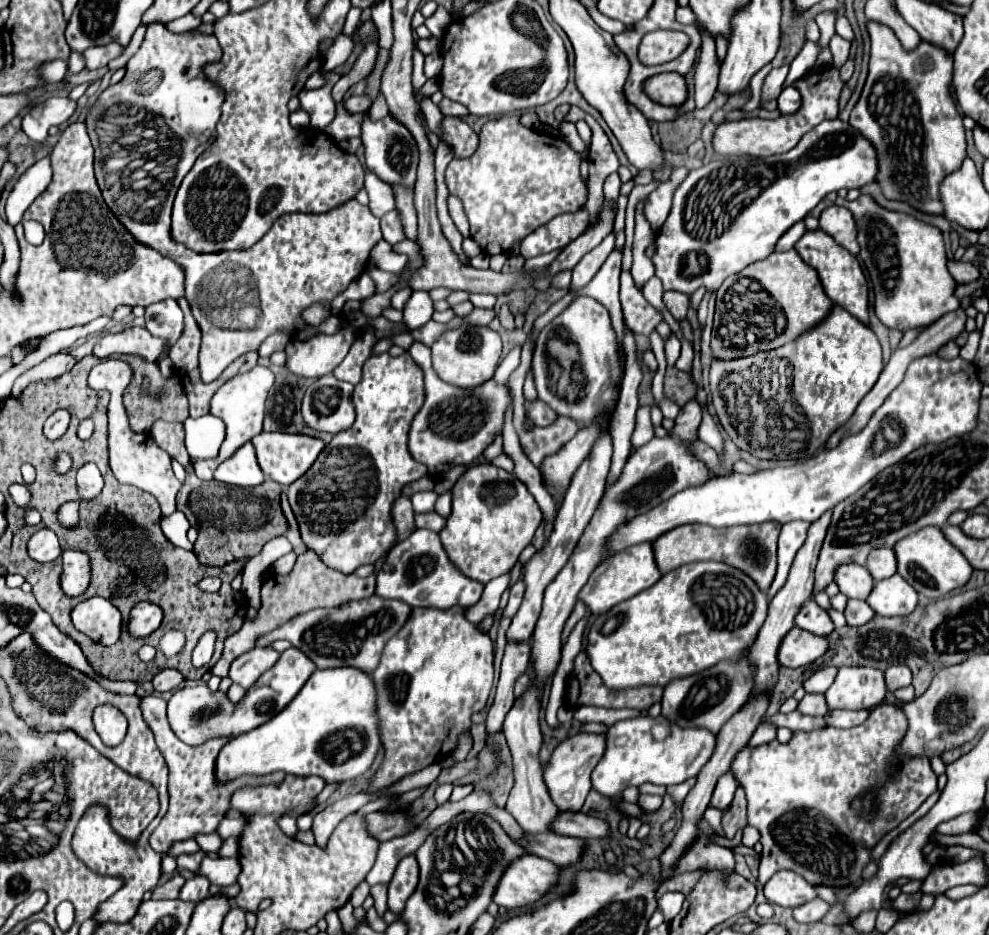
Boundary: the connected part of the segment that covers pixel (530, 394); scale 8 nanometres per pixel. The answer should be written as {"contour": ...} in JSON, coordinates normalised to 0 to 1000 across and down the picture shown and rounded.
{"contour":[[[537,393],[534,395],[531,403],[529,412],[529,420],[531,426],[534,426],[534,428],[541,428],[543,426],[543,419],[540,412],[539,399]]]}

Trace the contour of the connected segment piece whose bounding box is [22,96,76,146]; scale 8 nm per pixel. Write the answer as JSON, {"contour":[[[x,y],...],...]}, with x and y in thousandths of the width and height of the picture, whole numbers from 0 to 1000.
{"contour":[[[53,103],[42,111],[30,116],[30,120],[22,128],[22,139],[36,154],[42,156],[49,148],[49,139],[53,133],[67,130],[77,120],[77,109],[63,103]]]}

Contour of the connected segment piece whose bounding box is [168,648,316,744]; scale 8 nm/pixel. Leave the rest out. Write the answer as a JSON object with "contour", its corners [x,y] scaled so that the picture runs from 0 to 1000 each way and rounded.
{"contour":[[[291,693],[289,697],[285,697],[283,706],[261,725],[261,729],[249,740],[249,744],[241,753],[233,753],[231,744],[222,738],[218,742],[212,742],[208,732],[188,734],[184,738],[178,738],[170,749],[172,776],[178,783],[178,787],[188,796],[202,796],[204,791],[216,787],[241,787],[253,783],[275,770],[281,761],[285,761],[285,757],[289,757],[295,751],[295,747],[303,740],[303,736],[309,732],[317,717],[317,708],[311,706],[307,697],[301,697],[301,693]]]}

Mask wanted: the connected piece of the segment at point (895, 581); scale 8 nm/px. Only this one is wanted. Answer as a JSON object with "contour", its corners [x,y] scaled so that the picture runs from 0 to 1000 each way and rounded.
{"contour":[[[904,614],[900,620],[886,622],[878,646],[888,659],[918,659],[928,646],[928,635],[912,616]]]}

